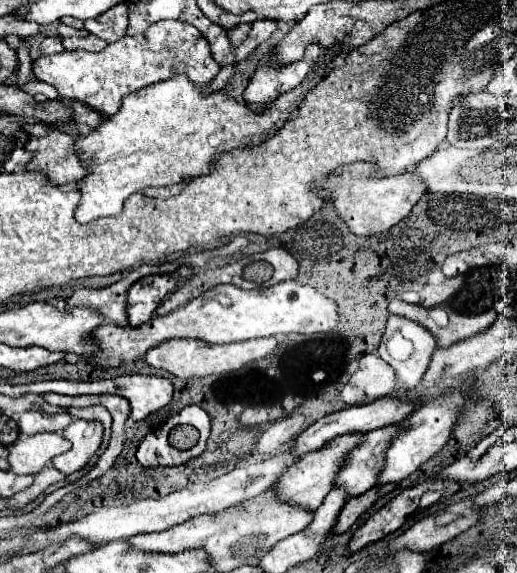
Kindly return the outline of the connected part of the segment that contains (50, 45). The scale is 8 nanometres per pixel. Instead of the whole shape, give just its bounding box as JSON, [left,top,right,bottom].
[41,36,63,54]

